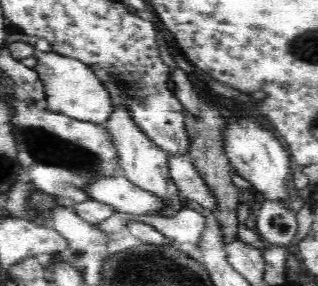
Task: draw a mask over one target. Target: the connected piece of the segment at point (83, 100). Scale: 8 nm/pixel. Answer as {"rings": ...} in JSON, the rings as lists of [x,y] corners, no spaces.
{"rings":[[[35,49],[34,57],[38,59],[38,63],[33,70],[38,72],[40,81],[45,85],[45,98],[42,104],[48,110],[76,120],[95,122],[96,124],[110,118],[114,110],[110,93],[88,65],[53,51],[43,52]]]}

